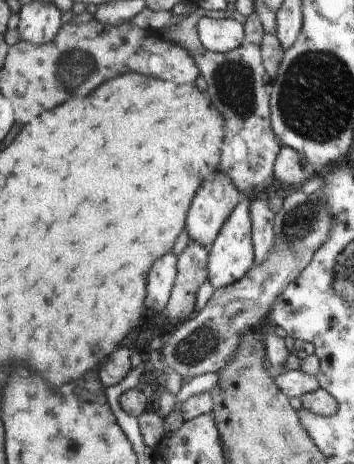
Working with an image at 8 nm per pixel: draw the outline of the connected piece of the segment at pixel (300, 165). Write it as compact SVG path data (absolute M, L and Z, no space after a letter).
M281 146L273 167L273 177L276 183L284 185L304 184L316 176L312 165L304 155L292 148Z

